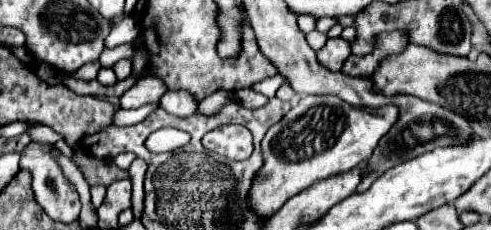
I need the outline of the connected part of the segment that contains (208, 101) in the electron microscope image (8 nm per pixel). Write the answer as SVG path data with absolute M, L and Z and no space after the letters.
M217 90L215 94L211 94L211 96L207 96L205 100L201 100L201 104L199 104L199 108L197 108L197 114L213 116L217 110L223 108L225 102L231 102L231 100L235 100L231 94L223 92L223 90Z

